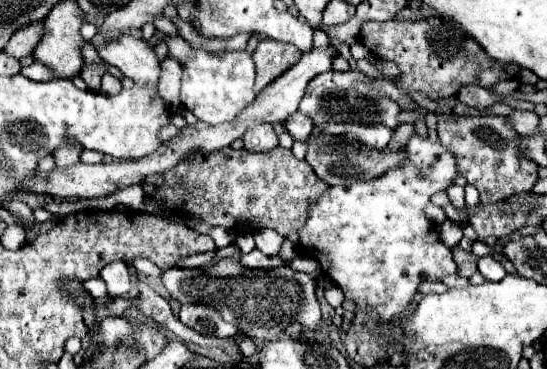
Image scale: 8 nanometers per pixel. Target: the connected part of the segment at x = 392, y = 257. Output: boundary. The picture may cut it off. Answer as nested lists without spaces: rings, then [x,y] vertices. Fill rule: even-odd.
[[[413,132],[407,140],[405,152],[407,158],[403,166],[391,168],[379,178],[355,180],[347,186],[327,188],[325,194],[309,206],[309,218],[299,230],[301,248],[305,248],[323,270],[327,262],[325,272],[345,292],[345,298],[351,298],[359,310],[377,310],[383,322],[401,318],[399,314],[407,310],[417,286],[423,280],[441,280],[457,270],[451,248],[441,242],[437,230],[433,230],[433,222],[425,216],[425,206],[431,202],[431,196],[453,184],[453,178],[457,176],[457,160],[439,140],[431,142],[429,136],[419,136],[417,132]]]

